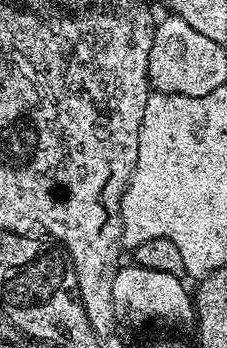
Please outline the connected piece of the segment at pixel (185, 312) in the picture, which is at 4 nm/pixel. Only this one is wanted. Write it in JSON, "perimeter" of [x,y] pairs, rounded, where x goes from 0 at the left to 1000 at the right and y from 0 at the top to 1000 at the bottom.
{"perimeter":[[[670,759],[551,761],[520,770],[489,813],[489,871],[507,871],[507,905],[551,934],[833,934],[859,922],[859,865],[815,833],[802,799],[771,784],[700,779]]]}

